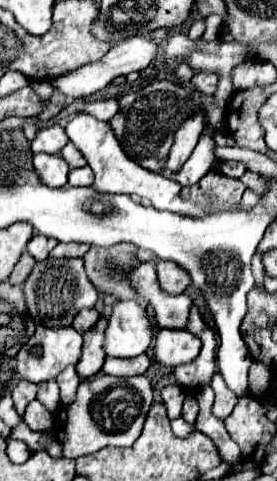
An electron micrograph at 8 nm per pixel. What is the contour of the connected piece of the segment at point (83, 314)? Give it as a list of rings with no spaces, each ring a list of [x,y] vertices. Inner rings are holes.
[[[82,309],[82,311],[74,317],[72,327],[74,327],[78,333],[84,333],[84,331],[88,331],[98,319],[100,319],[100,313],[98,313],[96,309]]]

